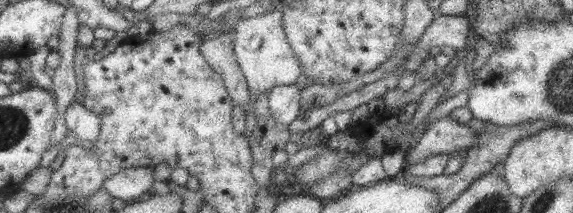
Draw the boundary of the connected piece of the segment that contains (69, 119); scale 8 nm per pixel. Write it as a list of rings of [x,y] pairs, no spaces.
[[[72,101],[63,112],[66,128],[74,132],[78,142],[88,143],[97,140],[100,117],[84,108],[80,102]]]

